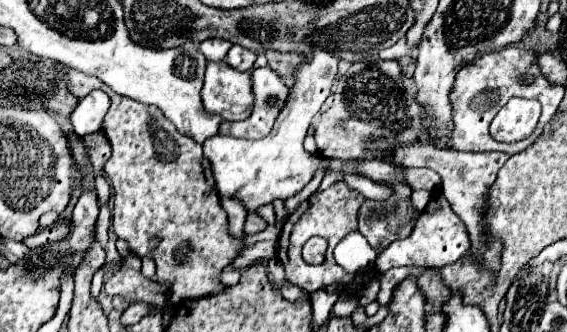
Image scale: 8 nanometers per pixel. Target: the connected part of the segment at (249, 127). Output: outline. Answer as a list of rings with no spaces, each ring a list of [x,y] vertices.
[[[268,66],[252,70],[252,84],[256,96],[252,116],[242,122],[222,124],[220,134],[228,134],[234,138],[250,138],[250,140],[260,140],[270,134],[278,112],[286,102],[288,88],[282,84],[280,76]]]

